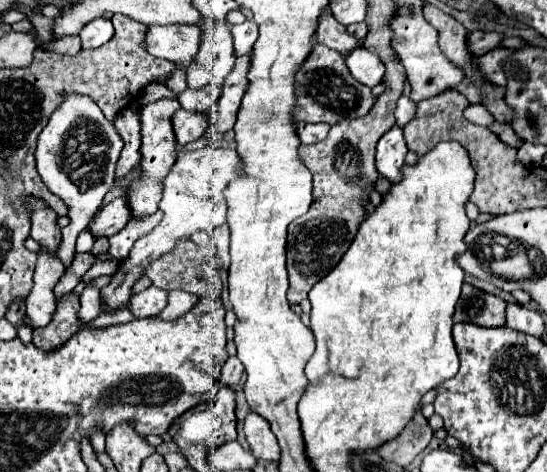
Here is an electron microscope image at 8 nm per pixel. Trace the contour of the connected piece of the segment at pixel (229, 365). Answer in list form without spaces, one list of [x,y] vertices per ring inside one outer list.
[[[231,356],[225,366],[223,366],[223,374],[221,374],[221,386],[227,386],[227,388],[235,388],[241,380],[241,374],[243,374],[243,364],[239,362],[237,356]]]

